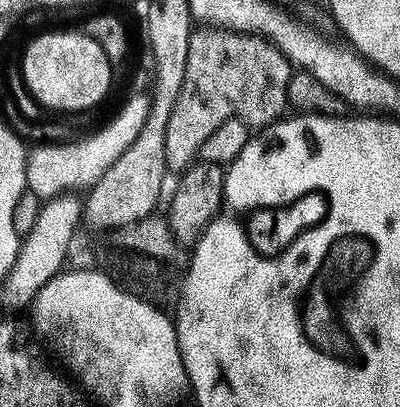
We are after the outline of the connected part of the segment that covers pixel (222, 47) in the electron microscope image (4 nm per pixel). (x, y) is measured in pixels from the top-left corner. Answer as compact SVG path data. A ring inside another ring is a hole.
M217 27L195 28L190 34L190 42L188 43L188 67L184 67L184 87L176 99L176 107L172 111L172 119L168 123L168 131L164 135L164 163L166 164L167 174L181 175L185 173L187 167L194 164L198 157L198 152L204 143L204 139L208 139L208 135L212 135L212 131L216 131L216 127L220 127L220 123L224 123L228 119L235 117L251 127L265 127L279 120L287 112L285 109L288 109L286 96L288 95L291 72L292 66L288 58L272 42L267 41L265 37L259 37L256 33L238 33L234 29L219 29Z

